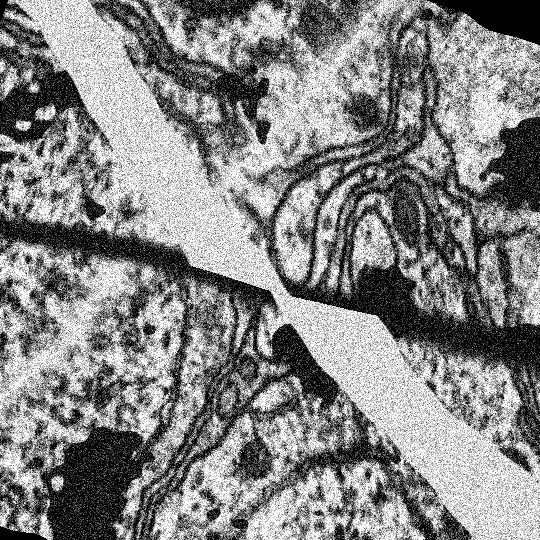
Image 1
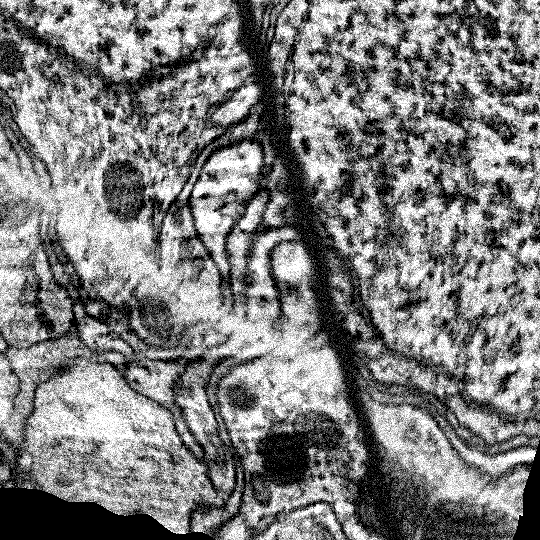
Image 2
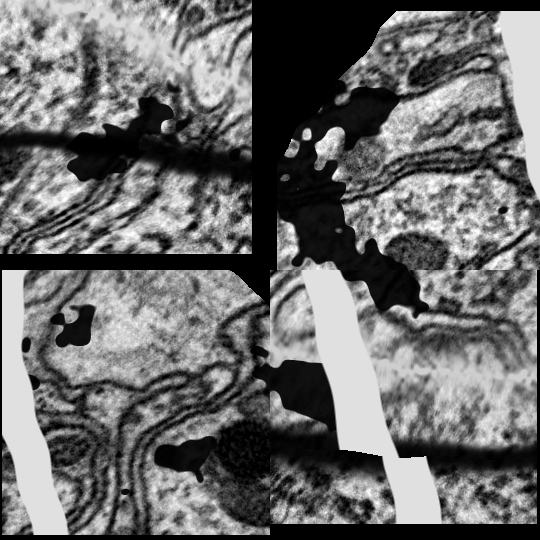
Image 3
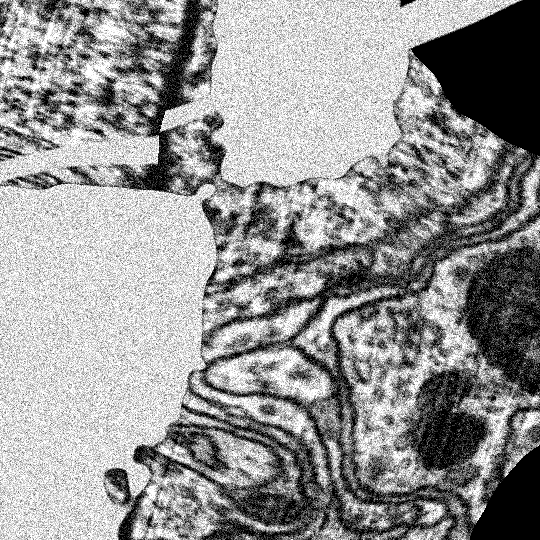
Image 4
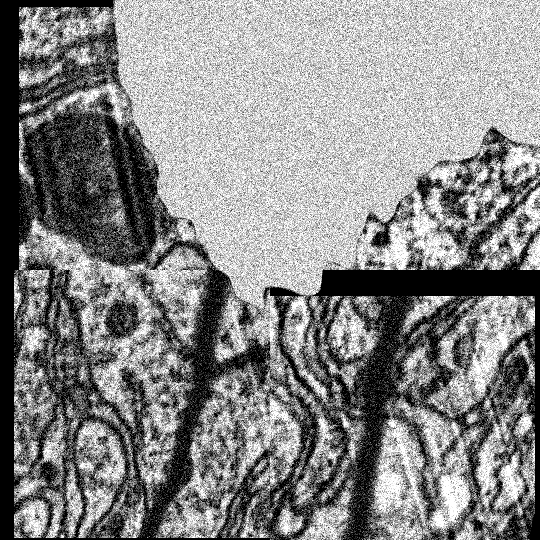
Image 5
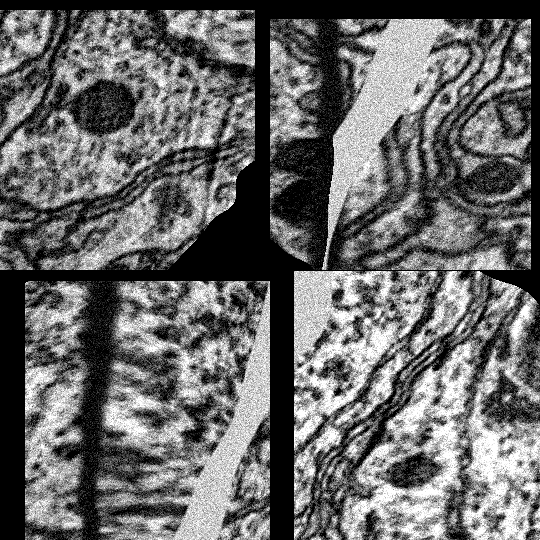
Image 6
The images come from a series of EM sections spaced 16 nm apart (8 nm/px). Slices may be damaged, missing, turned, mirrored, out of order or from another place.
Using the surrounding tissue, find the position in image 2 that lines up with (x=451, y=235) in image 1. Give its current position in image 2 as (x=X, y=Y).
(x=102, y=322)

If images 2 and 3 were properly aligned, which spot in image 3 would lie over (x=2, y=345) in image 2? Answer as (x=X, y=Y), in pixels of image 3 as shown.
(x=486, y=64)

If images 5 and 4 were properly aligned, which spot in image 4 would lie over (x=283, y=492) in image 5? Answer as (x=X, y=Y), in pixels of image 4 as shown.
(x=416, y=495)

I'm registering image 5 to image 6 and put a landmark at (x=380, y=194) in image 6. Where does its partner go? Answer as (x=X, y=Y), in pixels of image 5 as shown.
(x=297, y=432)

